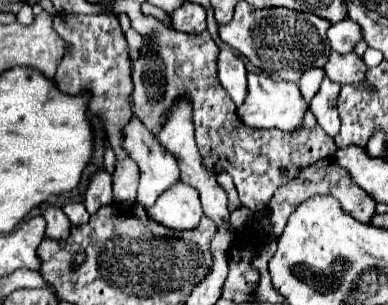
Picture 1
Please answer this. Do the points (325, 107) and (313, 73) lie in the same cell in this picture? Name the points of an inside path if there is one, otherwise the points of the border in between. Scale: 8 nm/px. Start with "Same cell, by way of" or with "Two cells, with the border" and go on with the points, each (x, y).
Two cells, with the border (309, 102), (316, 95), (316, 92), (321, 88), (322, 80), (326, 76)

